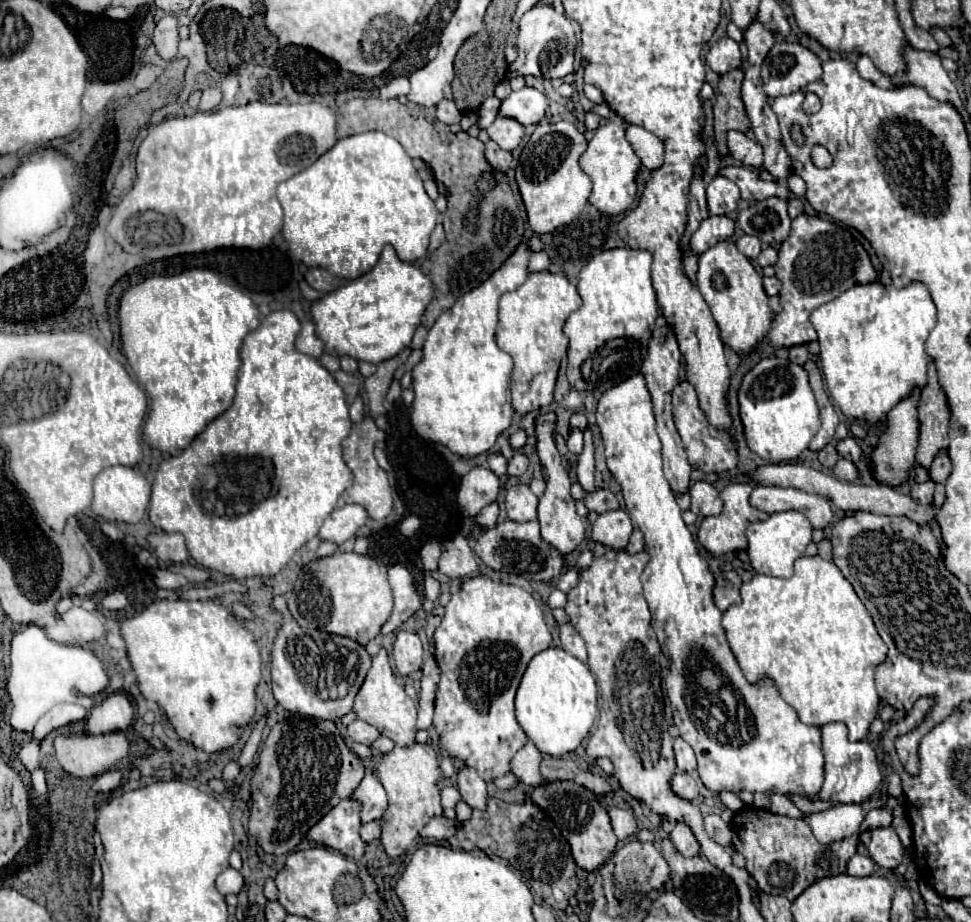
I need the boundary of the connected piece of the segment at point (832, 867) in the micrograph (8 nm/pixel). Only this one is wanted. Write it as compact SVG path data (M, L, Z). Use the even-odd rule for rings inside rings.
M758 807L740 809L732 819L732 831L732 845L746 857L746 871L756 879L758 889L768 895L784 895L786 899L796 899L822 877L844 873L846 861L856 853L858 845L858 835L822 845L804 819L774 815Z

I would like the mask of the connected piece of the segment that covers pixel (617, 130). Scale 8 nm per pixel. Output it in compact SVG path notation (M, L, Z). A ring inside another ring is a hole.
M612 115L604 125L596 129L596 135L590 139L588 149L580 157L580 165L590 175L592 185L594 185L588 201L596 209L608 215L624 213L632 205L638 191L638 175L642 169L642 161L634 153L632 145L628 143L626 129L628 129L628 123L622 117Z

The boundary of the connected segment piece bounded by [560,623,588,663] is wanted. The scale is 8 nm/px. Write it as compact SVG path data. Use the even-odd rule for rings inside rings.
M566 623L566 625L560 625L560 641L562 641L562 649L566 649L570 655L578 657L580 661L588 661L588 653L586 653L586 645L582 641L582 637L578 635L578 631Z

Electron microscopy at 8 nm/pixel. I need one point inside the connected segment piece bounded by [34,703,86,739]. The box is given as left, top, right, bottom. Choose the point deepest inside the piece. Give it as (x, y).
(65, 713)

